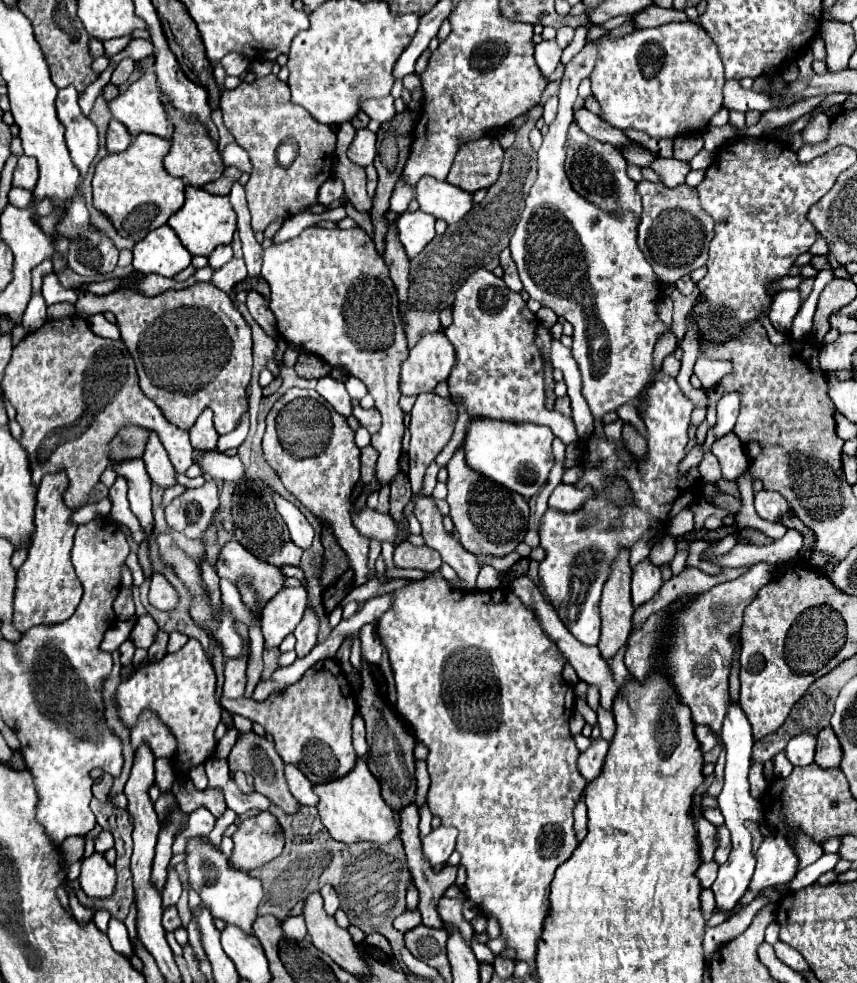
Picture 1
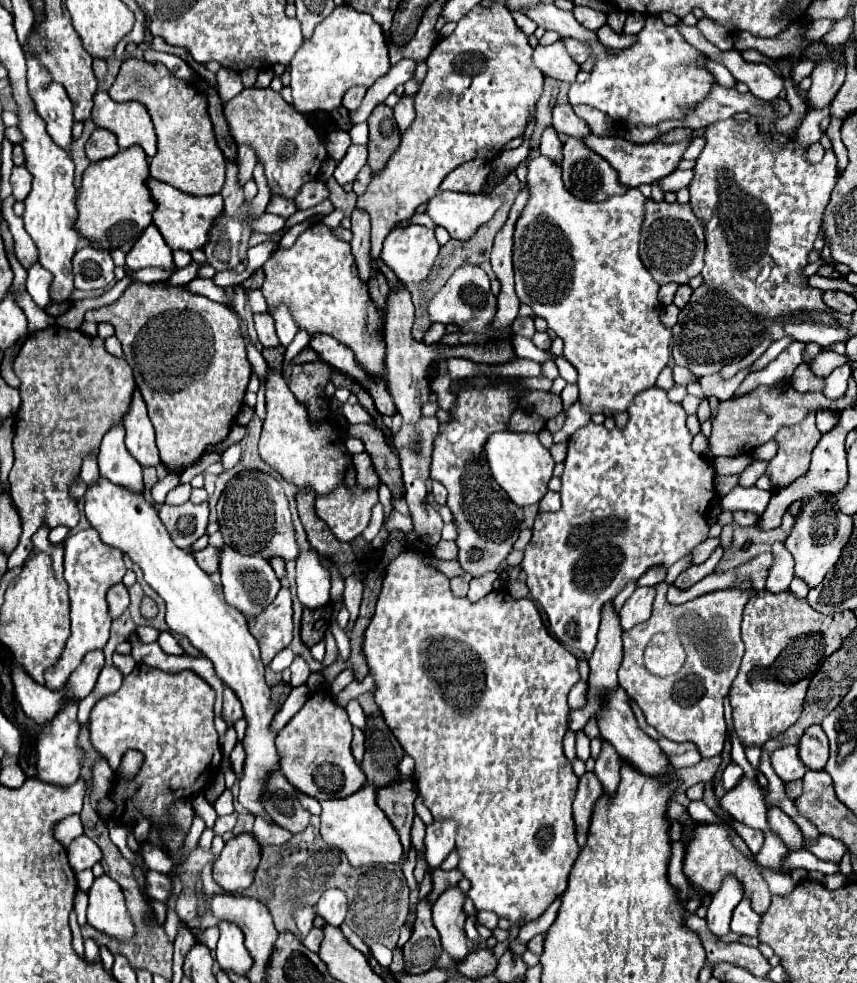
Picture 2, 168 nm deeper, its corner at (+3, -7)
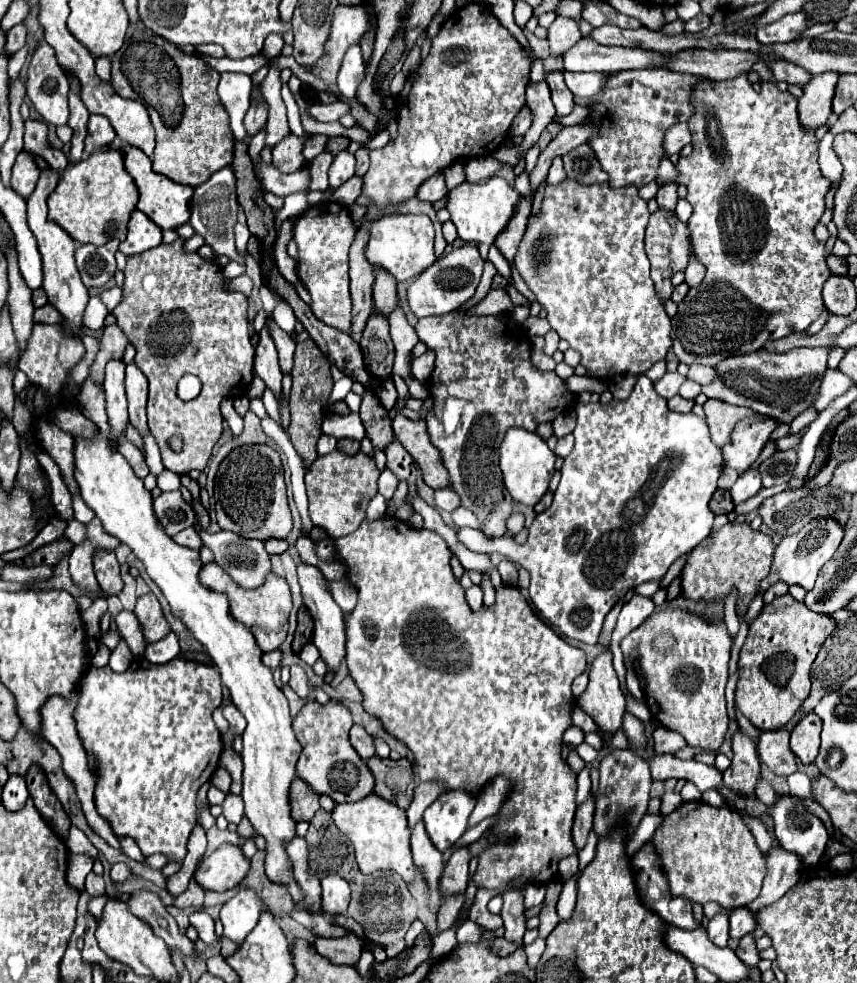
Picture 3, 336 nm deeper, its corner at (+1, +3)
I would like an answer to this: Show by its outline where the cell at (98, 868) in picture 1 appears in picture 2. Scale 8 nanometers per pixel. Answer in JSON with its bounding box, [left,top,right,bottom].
[87,875,135,941]

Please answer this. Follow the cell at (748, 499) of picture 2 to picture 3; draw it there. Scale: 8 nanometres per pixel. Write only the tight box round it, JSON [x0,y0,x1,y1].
[729,467,763,505]

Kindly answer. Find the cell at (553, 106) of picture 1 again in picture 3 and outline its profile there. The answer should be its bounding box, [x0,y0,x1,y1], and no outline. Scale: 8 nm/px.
[547,157,567,185]

